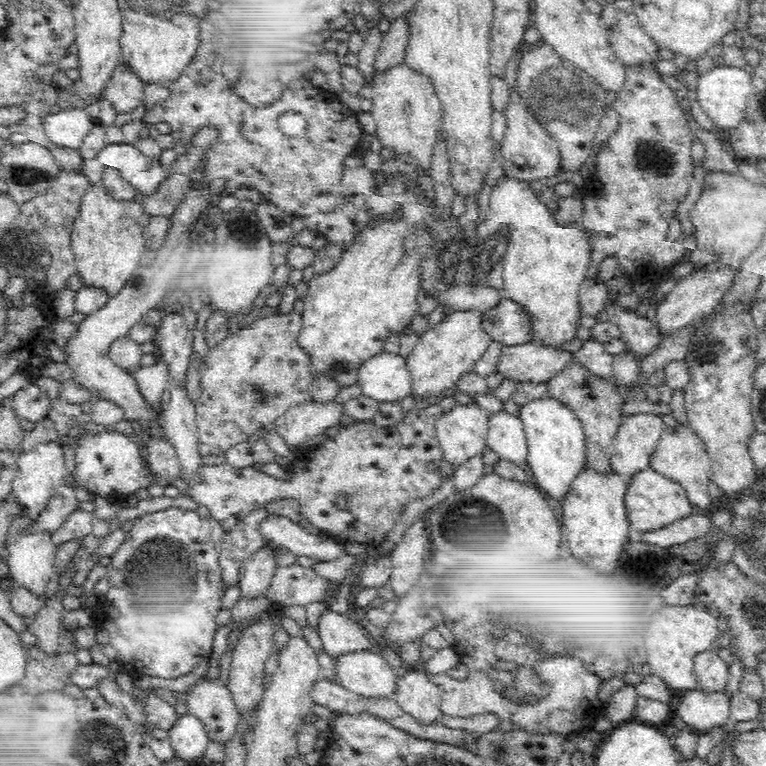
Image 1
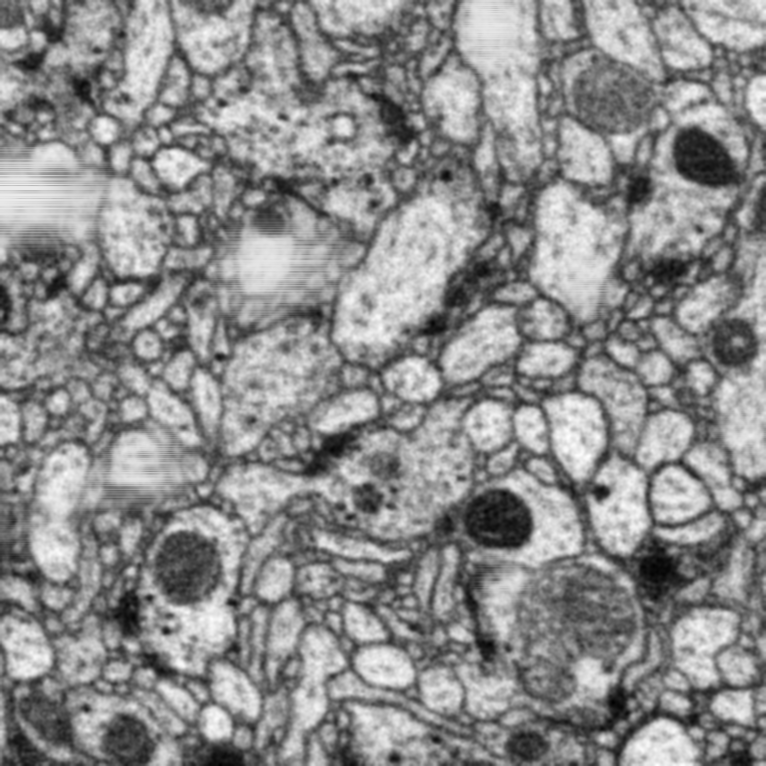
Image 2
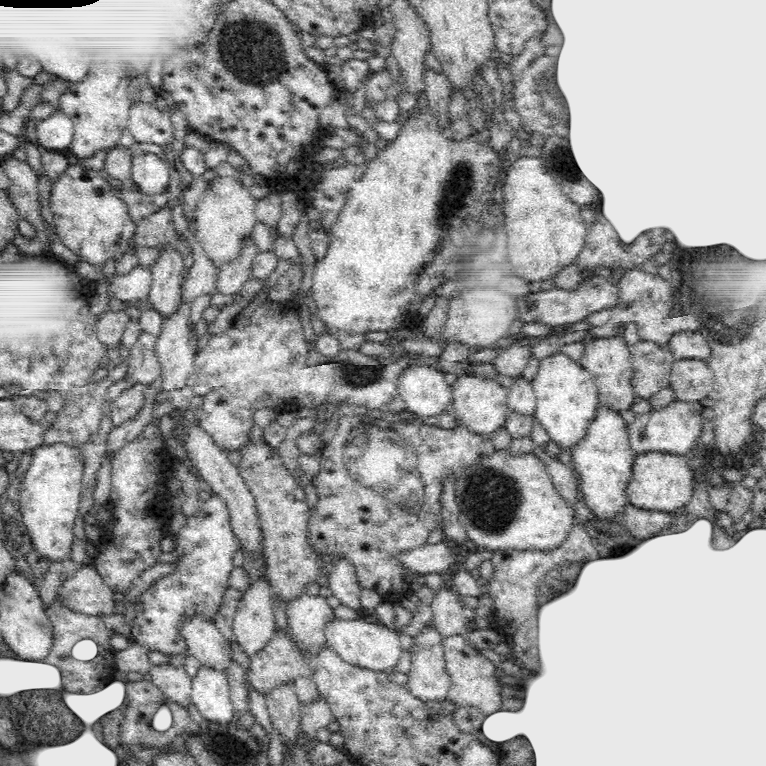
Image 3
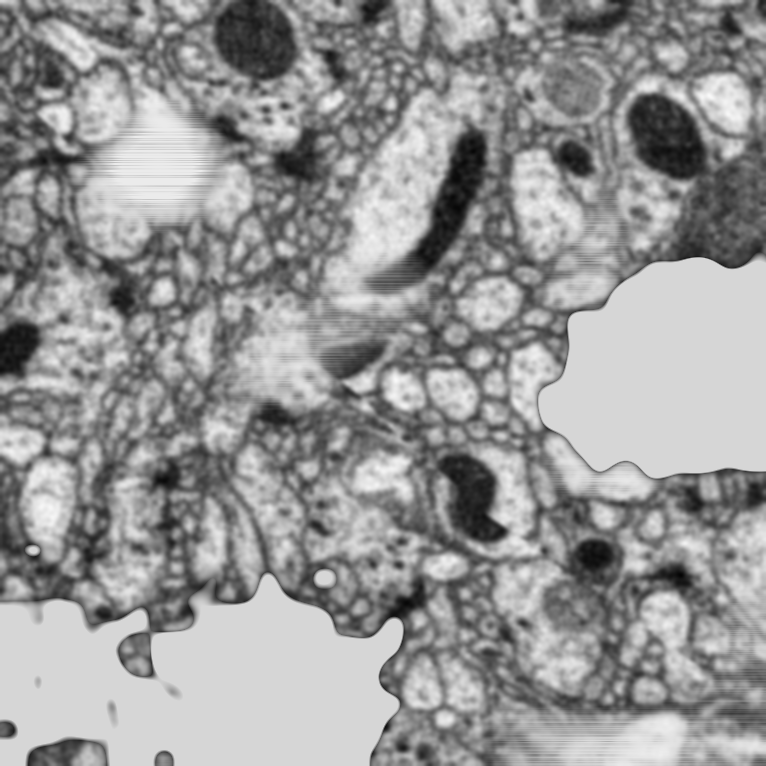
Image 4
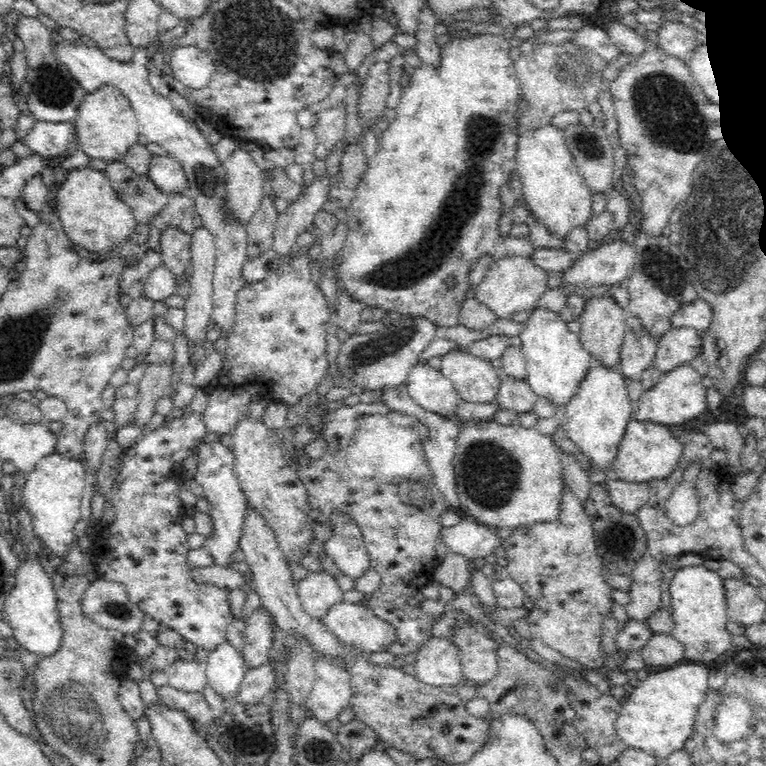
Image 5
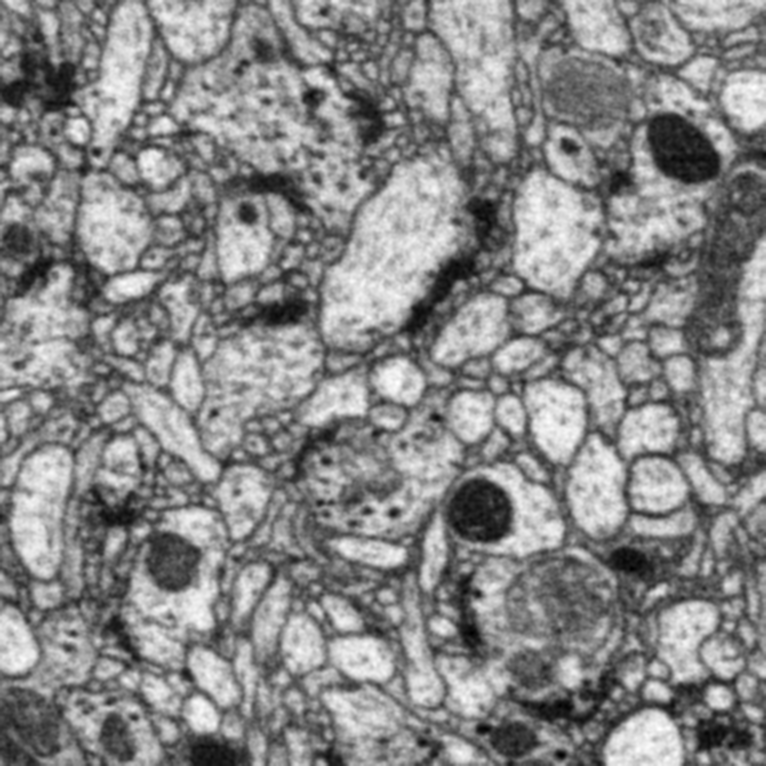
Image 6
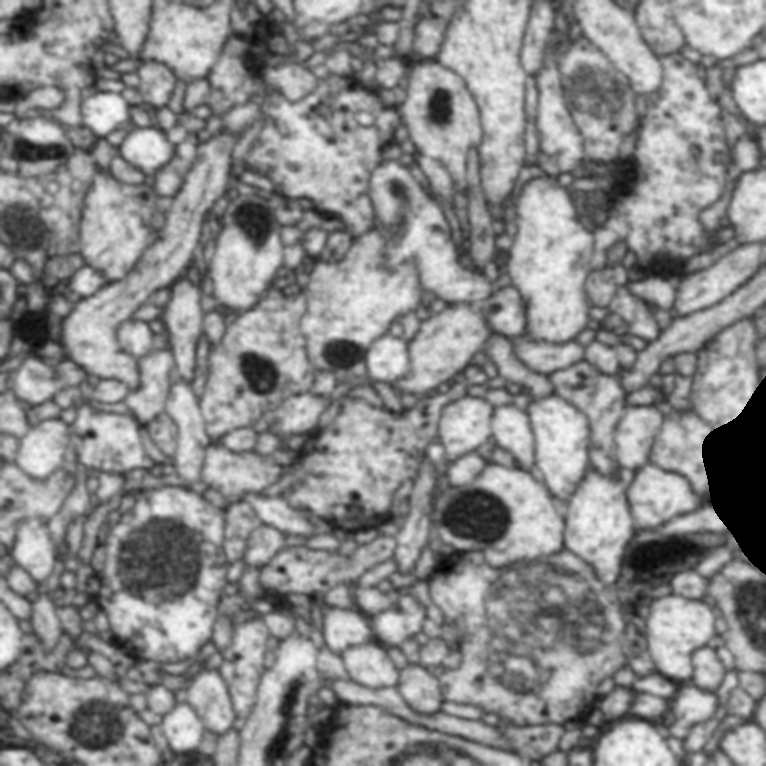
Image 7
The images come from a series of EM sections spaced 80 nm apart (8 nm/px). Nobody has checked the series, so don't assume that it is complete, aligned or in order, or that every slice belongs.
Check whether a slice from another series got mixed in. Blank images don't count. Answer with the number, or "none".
none

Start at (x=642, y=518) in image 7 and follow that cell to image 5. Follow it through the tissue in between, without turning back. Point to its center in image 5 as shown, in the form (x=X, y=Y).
(x=648, y=450)

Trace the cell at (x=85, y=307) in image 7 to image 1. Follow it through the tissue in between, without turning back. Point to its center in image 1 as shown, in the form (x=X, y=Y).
(x=88, y=352)

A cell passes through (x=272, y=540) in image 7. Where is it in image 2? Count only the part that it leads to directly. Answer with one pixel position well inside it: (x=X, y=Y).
(x=277, y=578)

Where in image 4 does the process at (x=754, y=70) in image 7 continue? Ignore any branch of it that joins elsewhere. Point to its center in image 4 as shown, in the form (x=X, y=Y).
(x=725, y=99)

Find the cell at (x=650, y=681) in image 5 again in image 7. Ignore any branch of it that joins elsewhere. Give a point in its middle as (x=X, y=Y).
(x=632, y=765)

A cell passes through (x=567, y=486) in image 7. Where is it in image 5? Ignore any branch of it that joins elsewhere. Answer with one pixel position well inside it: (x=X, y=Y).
(x=555, y=361)

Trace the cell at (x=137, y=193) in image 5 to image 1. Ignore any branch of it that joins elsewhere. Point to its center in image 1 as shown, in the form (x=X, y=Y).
(x=173, y=191)

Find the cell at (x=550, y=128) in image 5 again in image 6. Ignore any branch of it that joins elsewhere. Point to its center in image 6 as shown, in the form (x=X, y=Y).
(x=558, y=230)

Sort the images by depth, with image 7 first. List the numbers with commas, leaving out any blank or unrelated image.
7, 1, 2, 6, 3, 4, 5

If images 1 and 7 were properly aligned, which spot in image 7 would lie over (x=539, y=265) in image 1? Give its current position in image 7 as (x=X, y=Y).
(x=545, y=255)

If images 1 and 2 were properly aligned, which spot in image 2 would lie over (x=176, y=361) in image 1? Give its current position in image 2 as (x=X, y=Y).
(x=203, y=358)

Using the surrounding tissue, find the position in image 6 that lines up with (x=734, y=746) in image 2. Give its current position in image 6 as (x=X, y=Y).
(x=721, y=738)

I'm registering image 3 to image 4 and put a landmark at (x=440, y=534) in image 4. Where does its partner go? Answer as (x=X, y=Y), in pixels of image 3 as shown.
(x=443, y=523)

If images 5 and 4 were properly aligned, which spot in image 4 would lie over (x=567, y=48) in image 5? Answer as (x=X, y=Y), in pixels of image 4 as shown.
(x=567, y=65)

